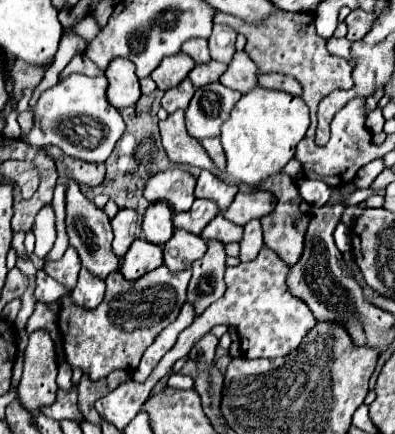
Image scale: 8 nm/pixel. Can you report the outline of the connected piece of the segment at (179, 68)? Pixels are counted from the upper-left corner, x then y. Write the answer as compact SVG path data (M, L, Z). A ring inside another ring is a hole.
M179 52L179 54L163 58L163 62L151 72L151 78L157 84L157 88L165 92L165 90L177 86L183 78L187 78L187 74L193 70L193 66L195 66L195 62L187 54Z

